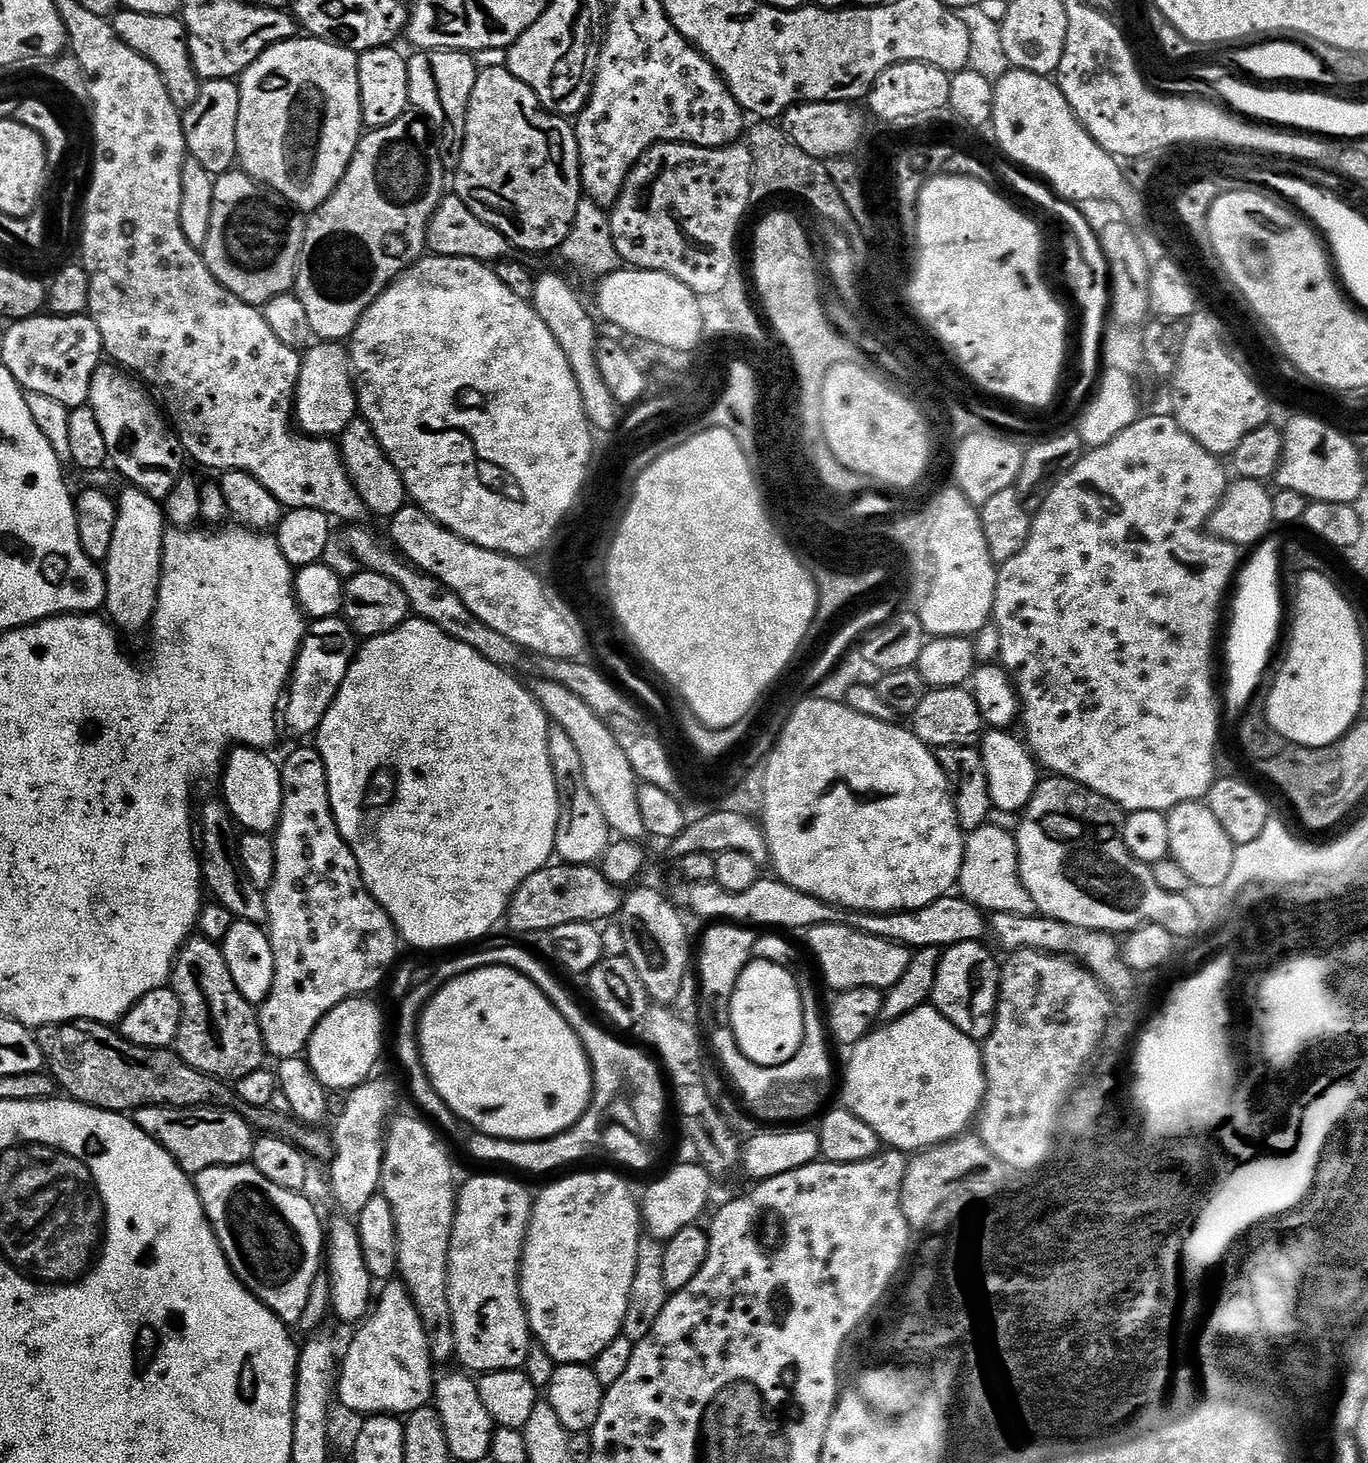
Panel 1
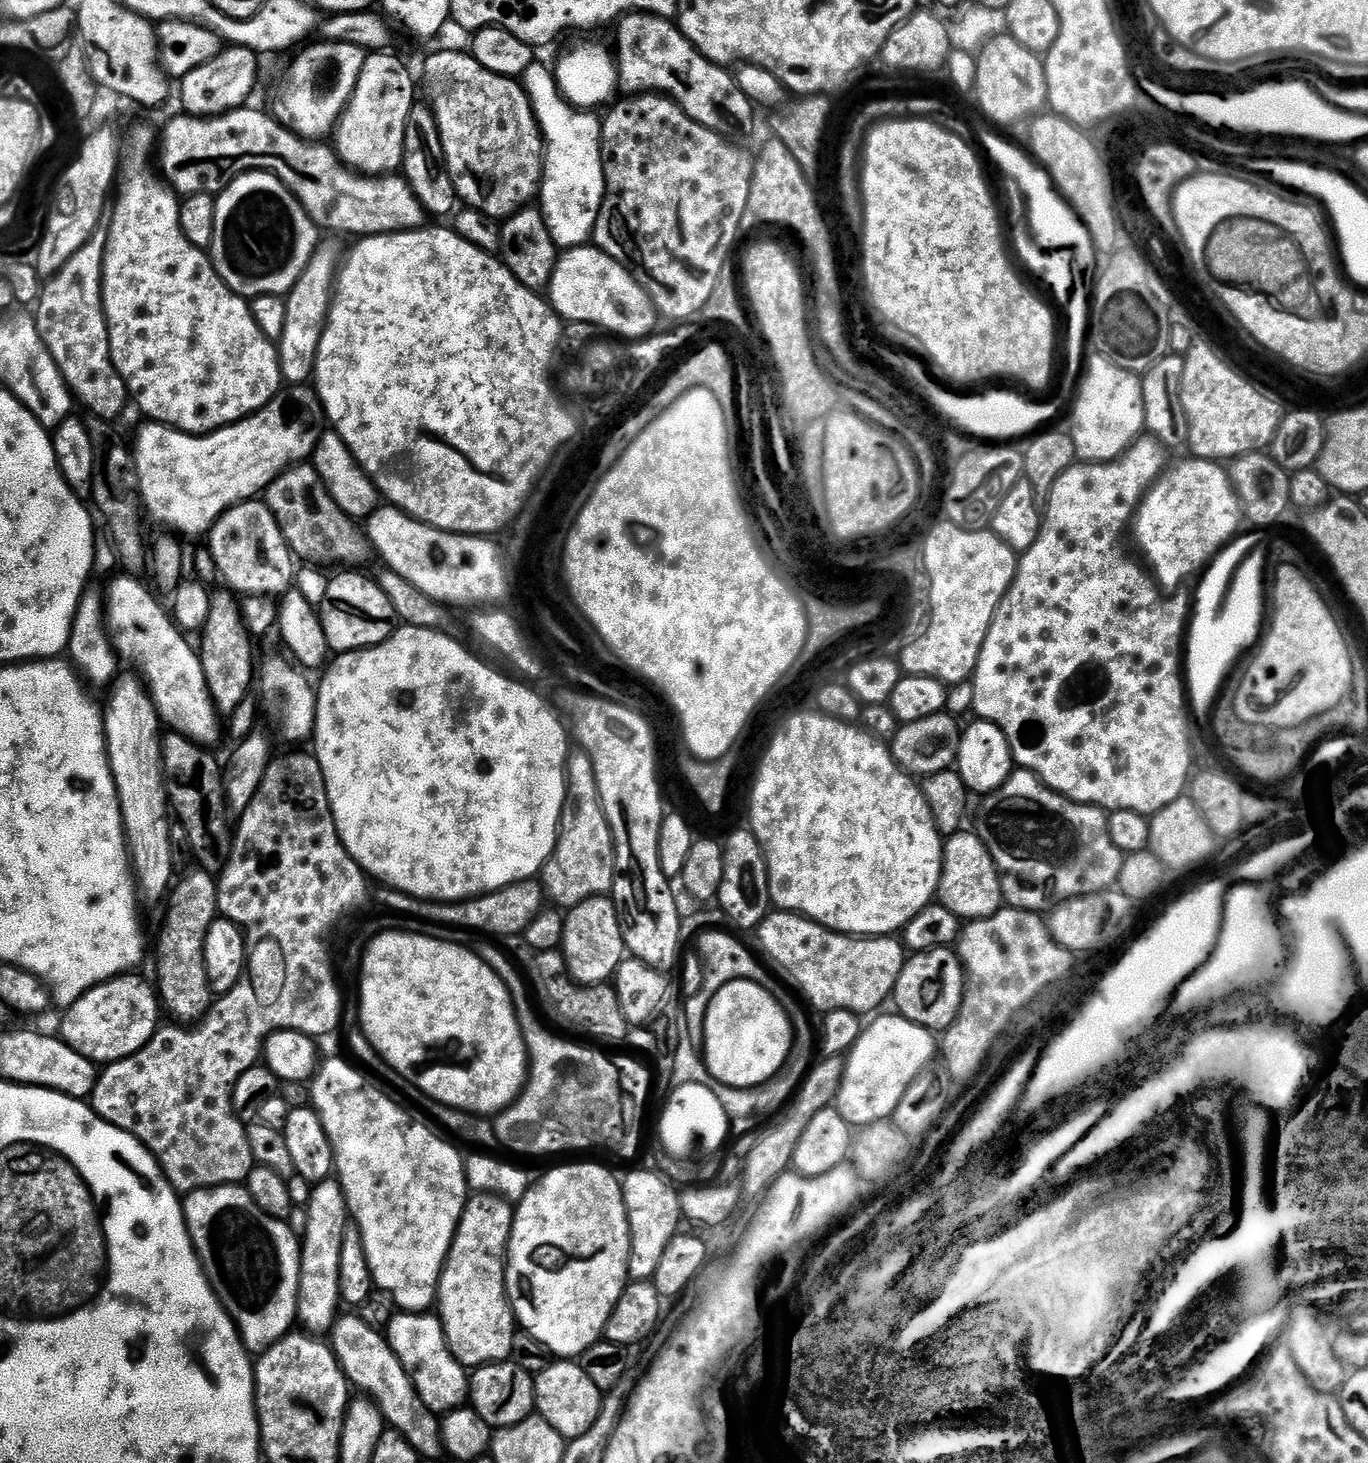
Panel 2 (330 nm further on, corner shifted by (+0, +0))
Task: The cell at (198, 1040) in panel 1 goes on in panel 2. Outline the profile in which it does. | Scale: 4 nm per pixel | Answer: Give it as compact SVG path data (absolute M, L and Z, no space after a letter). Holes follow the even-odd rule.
M199 866L193 868L193 872L186 873L181 880L179 877L171 885L166 897L168 913L165 914L164 925L160 928L160 941L156 944L154 984L158 989L158 999L180 1022L195 1021L203 1017L210 1007L208 980L204 977L204 943L210 926L218 918L217 877Z

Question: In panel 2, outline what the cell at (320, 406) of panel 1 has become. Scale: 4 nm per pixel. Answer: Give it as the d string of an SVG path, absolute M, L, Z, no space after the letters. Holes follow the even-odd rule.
M288 386L251 416L245 416L237 424L226 424L217 432L203 436L179 432L164 424L144 422L136 436L136 448L134 446L134 480L136 484L140 483L138 496L147 519L149 516L154 523L161 524L164 527L162 529L171 530L181 537L207 537L222 513L235 504L259 497L284 469L311 457L316 441L322 435L320 420L322 424L320 399L315 391L308 386Z

